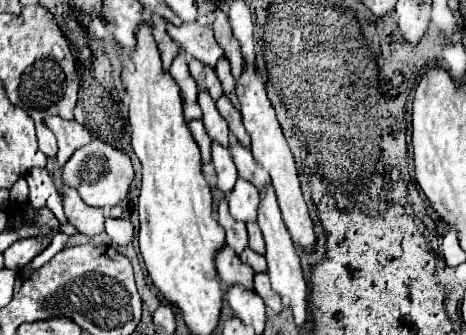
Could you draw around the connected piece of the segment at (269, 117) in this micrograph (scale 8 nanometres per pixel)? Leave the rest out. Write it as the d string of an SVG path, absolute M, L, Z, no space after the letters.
M246 61L246 67L242 69L242 75L236 79L236 95L238 95L238 101L240 101L240 113L244 117L244 127L250 135L250 149L252 149L252 155L254 159L268 171L270 179L272 179L272 185L276 189L276 195L278 195L278 205L280 205L280 211L282 211L282 219L292 235L292 241L296 247L300 249L312 249L314 247L314 229L312 229L312 219L308 215L308 207L306 207L306 201L302 197L302 191L300 191L300 181L298 181L298 173L296 173L296 167L294 167L294 157L290 153L290 147L286 143L286 137L282 135L282 129L280 129L280 123L276 119L276 113L266 97L266 91L264 91L264 83L258 75L258 69L252 61Z

